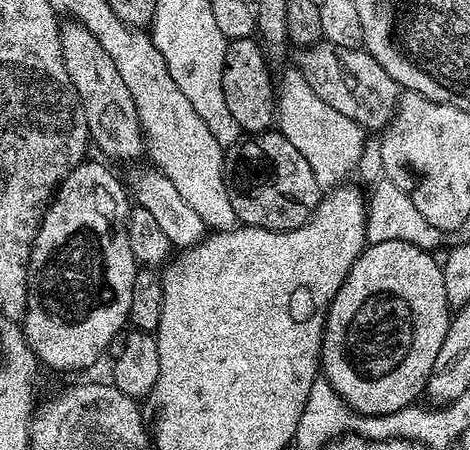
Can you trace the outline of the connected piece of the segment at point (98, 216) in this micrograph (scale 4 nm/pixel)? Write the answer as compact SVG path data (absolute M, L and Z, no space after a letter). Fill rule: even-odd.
M86 159L77 165L65 176L61 186L54 193L48 209L45 210L39 231L35 235L35 243L31 247L31 259L29 260L29 274L27 275L27 311L23 318L23 328L25 338L31 347L31 351L37 356L38 362L42 366L50 365L53 369L78 369L84 371L95 363L95 359L106 354L107 343L111 343L111 338L116 333L122 332L126 328L129 319L129 308L131 307L131 287L135 283L139 263L133 257L131 243L127 239L127 219L131 208L131 197L121 186L121 181L105 165L100 165L97 161Z

